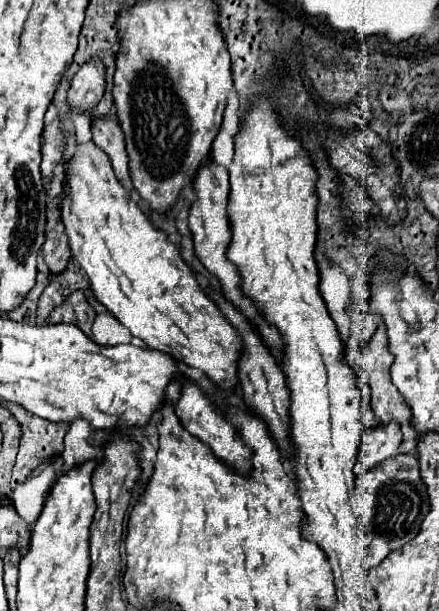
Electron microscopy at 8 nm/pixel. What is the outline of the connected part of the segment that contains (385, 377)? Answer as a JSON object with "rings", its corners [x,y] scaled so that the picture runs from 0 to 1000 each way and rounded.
{"rings":[[[868,527],[850,547],[841,566],[827,576],[827,606],[836,606],[836,625],[845,632],[845,668],[868,694],[932,691],[936,668],[891,625],[891,596],[900,583],[886,576],[886,556],[877,530]]]}

